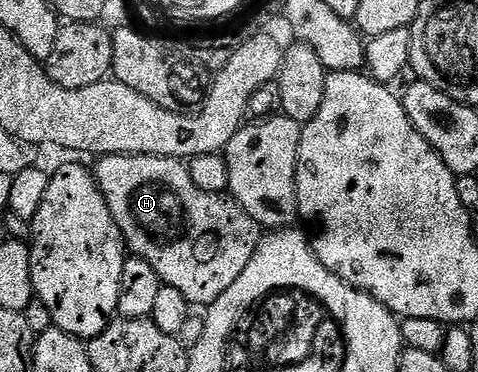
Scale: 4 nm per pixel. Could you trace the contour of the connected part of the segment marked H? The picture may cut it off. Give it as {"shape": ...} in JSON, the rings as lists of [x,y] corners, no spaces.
{"shape":[[[112,153],[98,158],[93,165],[95,181],[123,236],[123,243],[134,256],[145,259],[165,285],[177,287],[195,307],[206,307],[229,287],[237,275],[249,267],[253,251],[263,240],[264,230],[230,196],[201,191],[189,175],[186,164],[177,157],[154,157],[140,153]]]}

